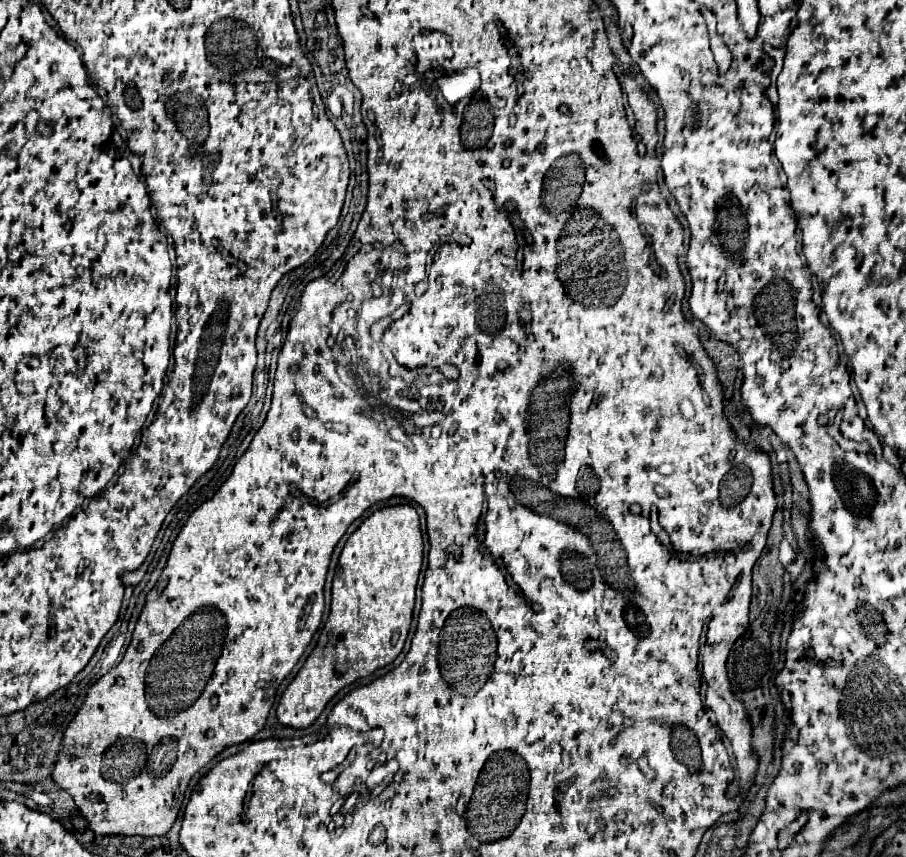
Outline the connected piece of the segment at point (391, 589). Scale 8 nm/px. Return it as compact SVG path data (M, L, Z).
M409 504L377 510L349 536L339 560L341 576L333 580L331 614L315 650L279 700L277 722L281 726L311 726L339 690L399 656L413 620L421 560L423 536L419 516Z

